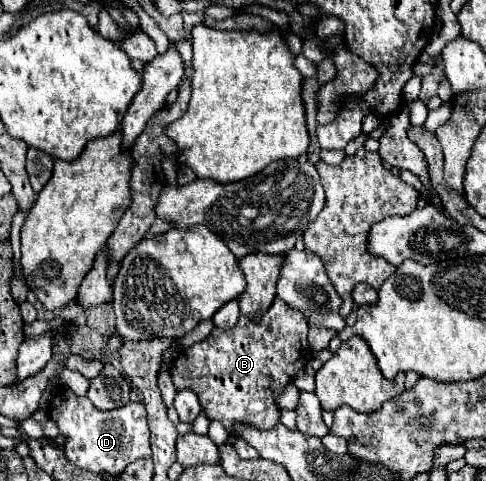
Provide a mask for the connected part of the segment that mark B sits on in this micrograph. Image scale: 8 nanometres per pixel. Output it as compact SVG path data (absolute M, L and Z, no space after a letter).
M274 298L272 306L260 320L250 320L242 314L234 328L228 330L214 328L204 342L198 342L182 350L178 358L172 362L172 370L170 370L174 386L178 390L192 388L198 394L200 406L204 408L208 418L220 420L226 426L228 434L234 434L232 430L234 422L248 422L256 428L274 428L280 416L280 410L276 406L276 396L294 378L294 374L302 366L306 366L312 358L312 350L306 336L308 336L308 322L304 320L304 314L284 304L284 300Z

